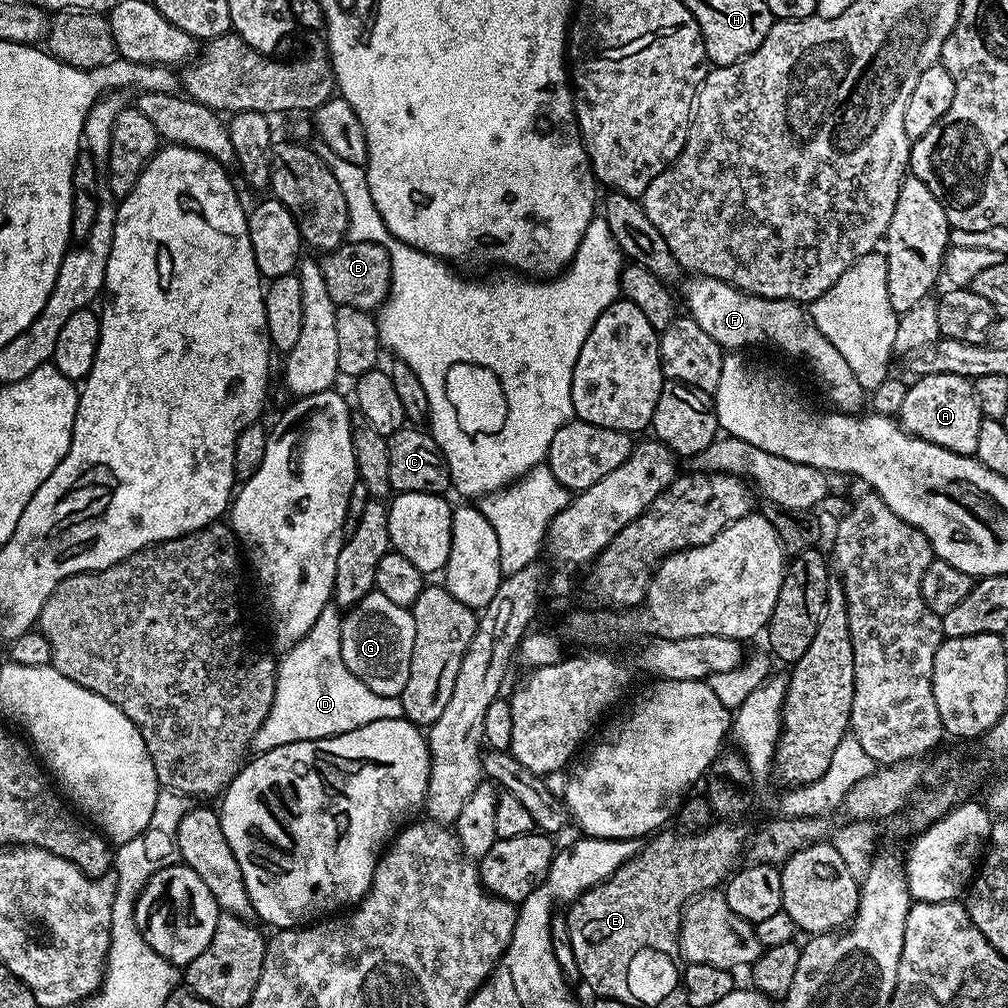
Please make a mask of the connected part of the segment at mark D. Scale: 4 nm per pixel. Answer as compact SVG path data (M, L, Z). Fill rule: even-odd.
M329 606L318 614L318 622L310 626L310 630L287 649L284 657L279 657L276 670L276 689L274 702L262 726L258 726L258 734L254 734L251 751L259 754L269 752L278 746L286 746L290 742L303 740L321 740L327 736L337 736L343 732L354 730L358 726L366 726L379 720L399 720L404 715L399 696L379 696L366 686L350 670L346 670L346 662L342 662L342 619L341 609Z

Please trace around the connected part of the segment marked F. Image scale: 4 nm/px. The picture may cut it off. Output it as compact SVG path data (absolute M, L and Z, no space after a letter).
M692 274L687 278L689 280L684 284L684 300L682 296L683 307L684 304L688 307L687 315L690 319L698 322L698 326L702 326L702 330L706 330L706 334L710 334L710 338L714 338L714 342L720 345L721 349L744 350L740 348L752 348L755 344L765 344L768 348L777 348L778 351L785 352L786 355L793 356L796 360L805 360L808 363L809 370L816 375L817 382L824 387L824 392L828 395L829 402L832 403L829 405L833 409L856 414L863 409L860 408L863 404L865 407L866 391L850 370L850 366L846 364L846 359L842 358L842 354L823 336L821 330L818 330L818 326L808 316L807 311L797 301L767 300L761 296L749 296L741 288L709 276Z

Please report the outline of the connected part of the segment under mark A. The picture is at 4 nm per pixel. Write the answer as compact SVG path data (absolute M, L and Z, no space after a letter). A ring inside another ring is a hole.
M930 374L909 383L898 423L905 432L963 456L975 453L982 417L973 381L958 374Z

